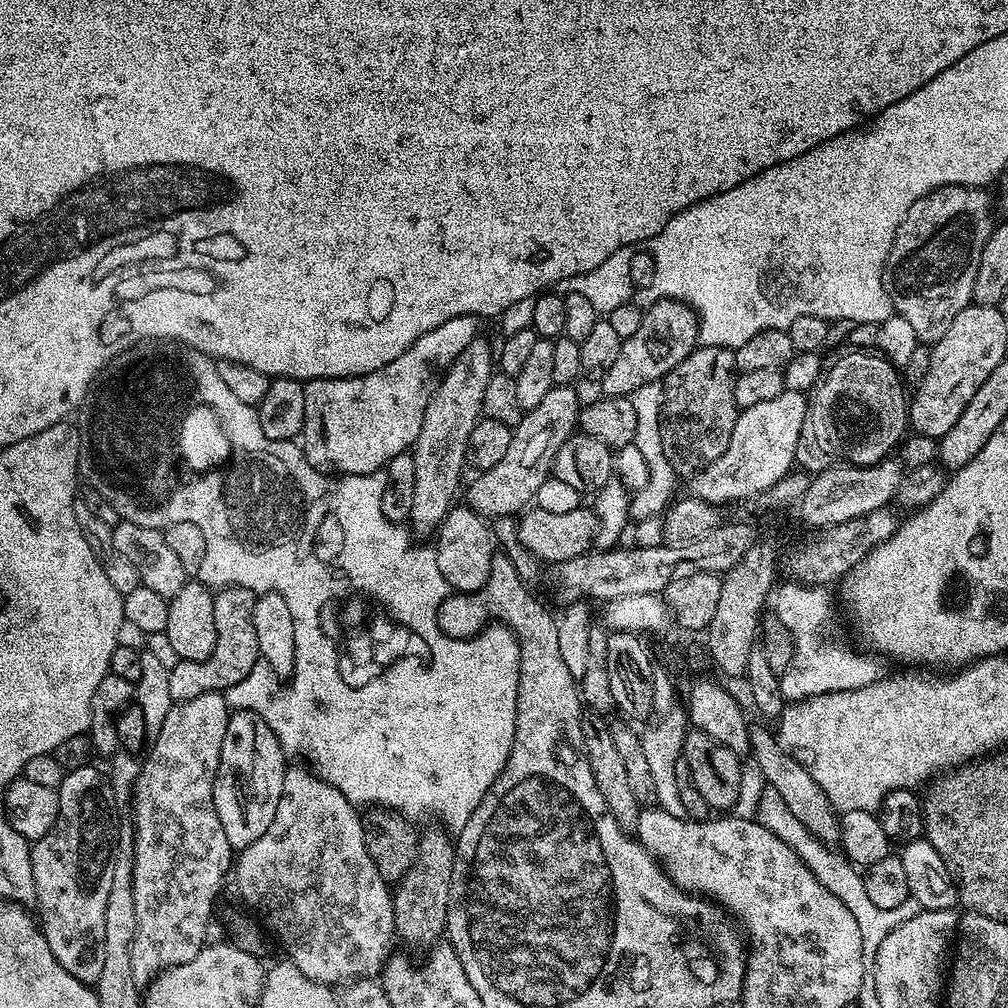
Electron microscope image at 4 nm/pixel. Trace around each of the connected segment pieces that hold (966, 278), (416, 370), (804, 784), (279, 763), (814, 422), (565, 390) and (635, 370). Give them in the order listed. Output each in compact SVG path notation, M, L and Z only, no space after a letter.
M983 187L936 188L930 194L918 198L918 202L906 210L906 218L902 218L898 226L890 254L884 263L884 288L892 300L895 315L910 322L917 341L934 342L942 338L942 334L950 330L950 322L954 322L960 311L973 303L972 291L974 277L978 274L978 262L994 227L994 200L984 192L987 191Z
M462 316L450 318L450 322L442 322L442 326L434 326L430 334L422 334L418 342L414 342L394 362L382 366L382 370L374 370L365 376L347 376L333 380L309 380L304 384L306 394L306 418L302 433L302 447L308 461L329 474L364 475L383 469L398 454L409 451L418 438L418 430L422 430L422 418L428 408L432 395L440 379L448 372L448 367L470 346L470 342L478 336L476 331L477 317Z
M753 723L748 729L748 746L751 763L770 785L771 791L773 788L780 795L780 800L788 807L789 814L810 835L817 836L824 844L835 845L840 838L840 821L837 813L827 800L826 794L819 789L818 784L814 782L813 778L810 778L810 774L803 766L779 748L773 729L771 727L770 729L763 728L762 725Z
M239 710L229 715L214 778L214 810L218 810L218 822L222 822L226 842L230 842L233 850L250 846L250 842L258 842L258 838L266 834L266 826L274 822L274 810L278 810L286 771L284 756L286 749L278 742L274 730L262 722L262 718L253 712Z
M848 350L832 365L820 373L818 382L807 393L808 418L807 427L812 428L812 440L828 456L836 456L837 461L845 464L877 464L880 460L889 459L897 451L898 445L905 439L910 428L908 419L909 393L901 373L896 365L880 354L871 354L866 350Z
M553 386L538 402L538 406L527 409L524 417L512 429L510 450L498 466L490 466L468 488L467 507L485 518L498 516L515 517L523 513L535 501L538 486L552 475L552 463L561 446L577 431L582 400L576 397L577 389L572 386Z
M662 298L648 306L636 333L625 338L628 348L620 349L624 352L624 388L616 388L616 396L628 396L640 386L659 383L698 346L699 334L699 317L688 304Z

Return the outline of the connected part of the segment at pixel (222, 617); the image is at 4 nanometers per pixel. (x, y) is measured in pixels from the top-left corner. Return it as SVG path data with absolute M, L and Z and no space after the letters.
M221 588L214 595L214 630L216 641L214 642L214 654L202 662L190 662L179 660L173 668L168 669L170 674L170 694L173 701L179 702L198 698L198 694L207 692L223 692L224 689L242 682L254 670L254 666L260 659L258 650L258 637L254 634L254 606L256 605L257 593L251 588Z

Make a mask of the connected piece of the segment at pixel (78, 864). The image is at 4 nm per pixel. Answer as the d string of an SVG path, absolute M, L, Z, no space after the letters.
M85 766L83 768L73 768L65 771L64 781L60 783L58 789L60 793L58 818L54 822L54 826L50 826L50 830L45 836L31 845L31 849L32 869L34 870L34 882L36 883L35 907L37 909L40 908L38 920L42 925L46 942L50 942L50 954L54 954L54 958L58 958L58 962L62 962L63 968L69 974L74 974L74 978L78 978L78 982L94 986L98 982L98 977L102 975L102 958L104 957L104 943L106 942L106 898L110 898L110 882L114 882L114 858L116 857L116 846L120 838L122 821L120 821L121 809L118 807L114 798L114 790L112 789L109 777L105 773L103 776L98 769L92 767Z

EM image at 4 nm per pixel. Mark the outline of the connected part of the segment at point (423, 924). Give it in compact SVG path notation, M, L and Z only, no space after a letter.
M440 832L423 833L419 837L416 861L394 888L392 905L396 936L404 939L412 948L431 949L445 935L448 926L448 899L452 889L452 867L456 849L453 841L447 840L443 836L445 833Z

